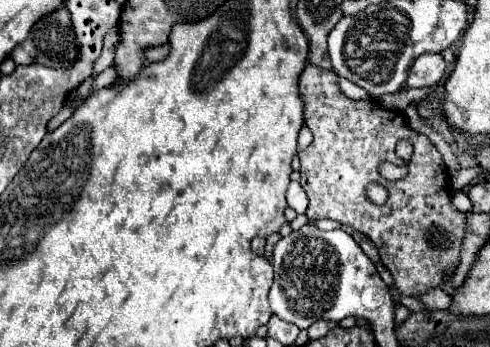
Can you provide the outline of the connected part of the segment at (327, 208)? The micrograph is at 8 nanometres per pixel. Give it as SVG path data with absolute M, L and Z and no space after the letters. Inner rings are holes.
M311 64L305 66L305 70L299 76L299 96L303 100L305 124L313 132L313 142L303 152L299 152L299 160L301 160L299 184L309 196L309 206L305 212L309 220L319 220L319 218L337 220L339 224L351 226L353 230L369 236L375 248L379 250L381 262L393 274L395 286L401 296L421 296L441 286L445 278L453 276L459 266L459 252L465 238L467 214L459 212L451 204L449 174L439 150L429 142L427 136L413 132L407 126L405 116L401 118L399 112L387 110L375 100L349 100L339 90L337 76L333 70L323 70ZM403 138L409 138L413 142L413 154L409 160L403 160L395 154L395 146ZM385 160L397 166L405 166L407 176L393 182L385 180L379 174L379 166ZM369 182L379 182L389 190L389 200L383 206L375 206L373 202L367 200L365 186Z

